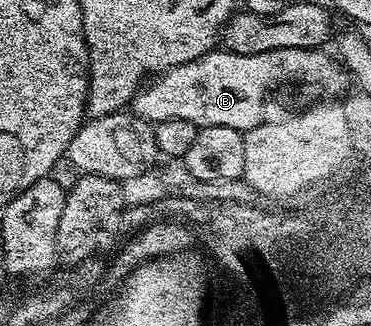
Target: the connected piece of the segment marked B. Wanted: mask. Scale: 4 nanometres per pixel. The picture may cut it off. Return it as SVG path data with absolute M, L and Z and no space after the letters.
M217 47L199 59L191 59L191 63L171 67L165 73L154 76L148 84L138 89L132 99L131 109L138 117L150 123L167 119L187 119L187 123L195 123L198 127L231 127L246 131L266 120L265 92L276 85L289 85L292 81L298 81L299 84L313 89L317 99L333 99L344 94L346 70L332 56L330 57L321 49L280 49L263 51L259 55L239 55Z

